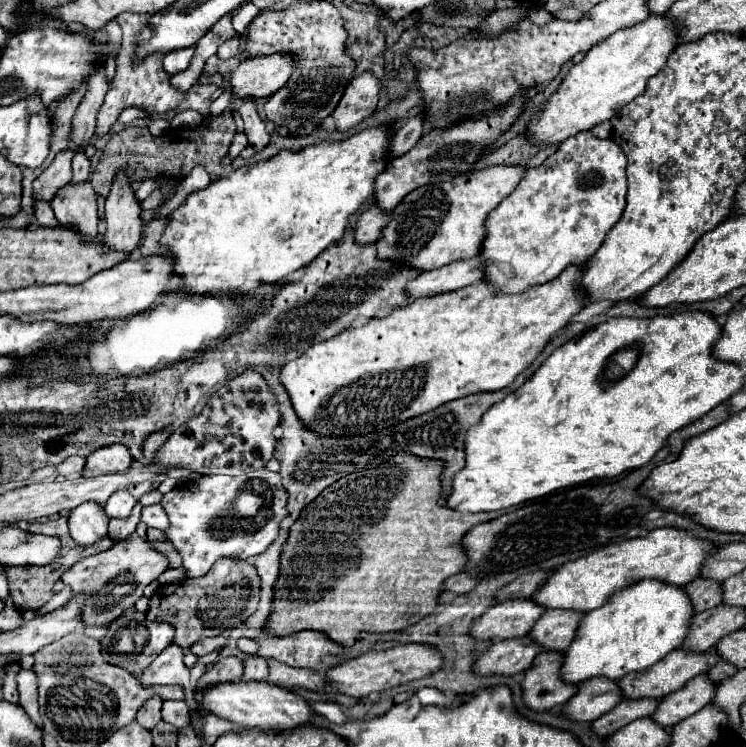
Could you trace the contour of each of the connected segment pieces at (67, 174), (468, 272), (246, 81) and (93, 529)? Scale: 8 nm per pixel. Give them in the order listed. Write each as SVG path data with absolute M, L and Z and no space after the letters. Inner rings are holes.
M72 150L58 152L56 158L52 160L52 164L34 180L34 204L38 200L50 202L50 198L54 198L54 192L58 192L62 186L70 184L72 156L74 156Z
M470 258L470 260L460 260L452 262L448 266L442 266L432 272L420 272L412 282L406 284L404 292L410 300L416 298L428 298L428 296L438 296L444 292L454 292L464 286L470 286L482 278L482 260Z
M272 54L244 60L228 78L238 98L268 98L274 90L286 86L294 70L294 60L286 54Z
M82 502L82 506L70 510L68 526L70 526L70 536L78 544L90 546L108 534L108 516L100 504Z

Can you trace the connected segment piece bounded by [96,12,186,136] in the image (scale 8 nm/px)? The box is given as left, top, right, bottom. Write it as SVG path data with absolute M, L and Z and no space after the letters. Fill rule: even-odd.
M132 12L120 14L116 18L116 22L120 24L120 28L124 32L122 52L116 58L116 76L114 76L114 80L110 84L110 90L108 90L104 102L102 102L100 110L98 110L98 116L96 116L96 136L108 134L110 128L116 124L120 112L124 108L128 108L128 106L140 106L152 116L152 114L176 108L186 98L186 92L180 92L180 90L170 86L170 78L172 76L162 70L162 58L164 58L162 54L152 54L152 56L146 58L146 62L134 62L132 60L132 52L136 50L134 40L140 34L140 30L146 26L148 18L150 18L148 14L132 14Z

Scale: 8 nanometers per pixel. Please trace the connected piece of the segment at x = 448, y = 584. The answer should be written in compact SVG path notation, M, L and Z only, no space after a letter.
M456 574L456 576L450 576L450 578L446 578L446 580L442 582L440 592L452 592L452 594L460 596L460 594L470 592L470 590L476 586L476 582L478 582L478 580L470 578L468 574Z

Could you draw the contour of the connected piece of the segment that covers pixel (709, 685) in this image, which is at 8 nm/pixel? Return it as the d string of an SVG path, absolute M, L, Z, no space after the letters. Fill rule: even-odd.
M706 674L694 676L680 690L664 696L650 718L656 724L662 724L662 728L672 728L686 716L692 716L698 710L702 710L712 696L714 696L714 682L708 680Z

